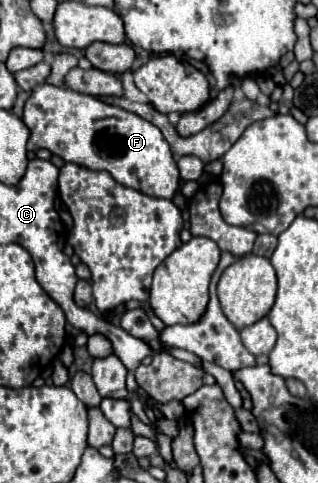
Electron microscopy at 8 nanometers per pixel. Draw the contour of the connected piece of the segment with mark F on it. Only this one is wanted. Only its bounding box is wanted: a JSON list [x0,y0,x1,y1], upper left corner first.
[22,84,180,200]

